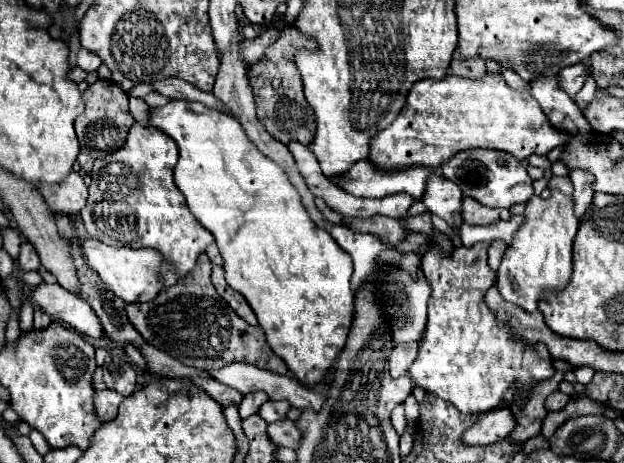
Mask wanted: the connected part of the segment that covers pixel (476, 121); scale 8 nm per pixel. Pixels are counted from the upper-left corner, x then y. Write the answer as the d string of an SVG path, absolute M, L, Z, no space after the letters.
M445 76L443 80L423 80L411 88L407 106L395 122L371 138L369 144L369 160L375 168L385 170L401 170L411 166L423 166L423 168L439 168L449 158L453 158L457 152L471 150L471 148L489 148L489 150L501 150L517 160L527 160L531 154L545 156L557 146L563 146L567 142L567 136L559 136L551 124L547 124L547 116L543 116L543 110L535 102L535 98L527 92L515 92L511 90L501 76L485 76L481 80L469 80L459 76Z

